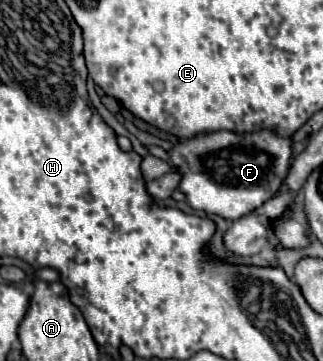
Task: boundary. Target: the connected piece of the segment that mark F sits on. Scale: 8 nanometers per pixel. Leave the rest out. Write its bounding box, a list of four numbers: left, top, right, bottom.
[170,131,292,221]

